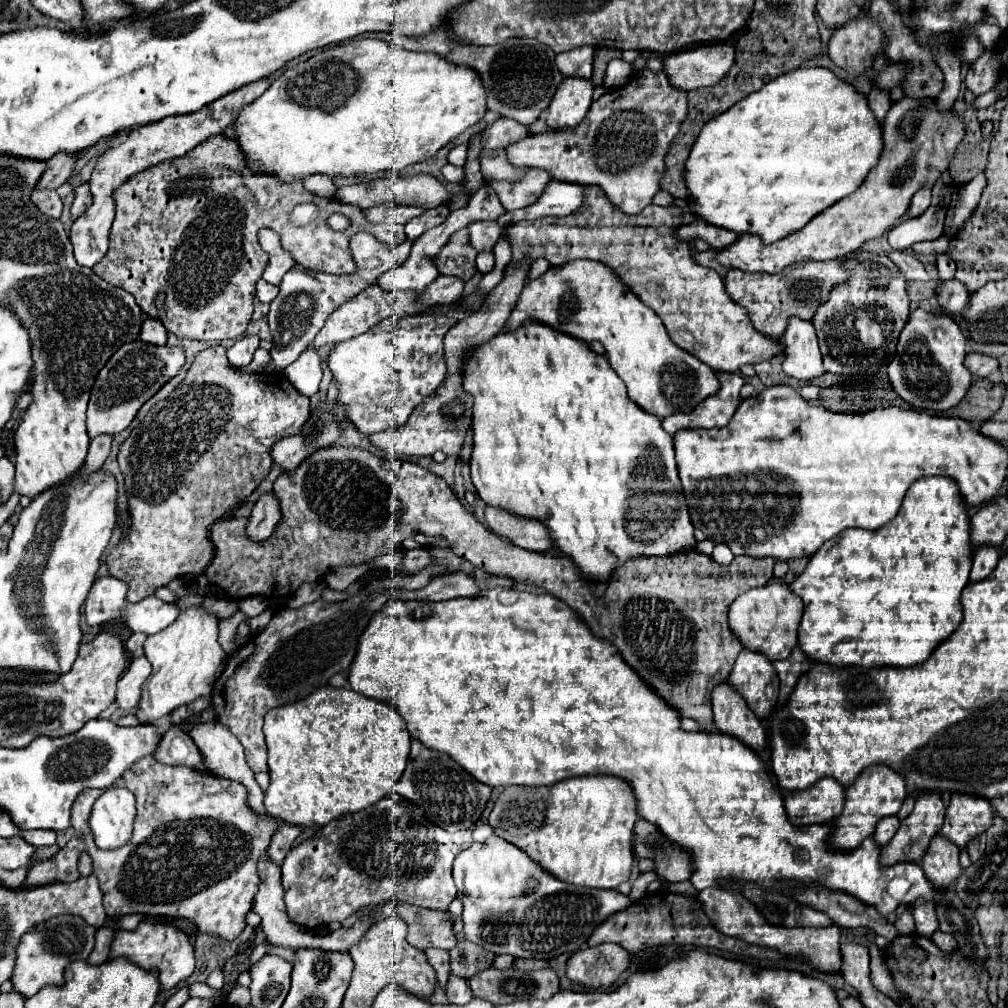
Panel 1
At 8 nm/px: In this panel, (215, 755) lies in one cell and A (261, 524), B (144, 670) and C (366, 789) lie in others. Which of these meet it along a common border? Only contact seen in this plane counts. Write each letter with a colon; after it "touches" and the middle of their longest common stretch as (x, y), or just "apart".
A: apart
B: apart
C: touches (263, 803)

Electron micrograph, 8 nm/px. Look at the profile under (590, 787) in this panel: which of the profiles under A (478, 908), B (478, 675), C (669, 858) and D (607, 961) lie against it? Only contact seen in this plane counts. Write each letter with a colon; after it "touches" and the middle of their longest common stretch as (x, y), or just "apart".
A: touches (548, 871)
B: touches (585, 776)
C: touches (632, 840)
D: apart

